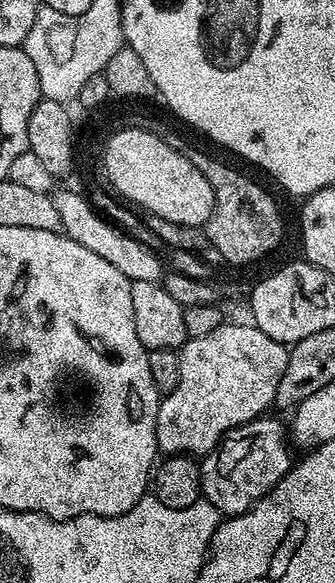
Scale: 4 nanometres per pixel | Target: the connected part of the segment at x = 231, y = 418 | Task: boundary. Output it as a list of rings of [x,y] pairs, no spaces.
[[[223,322],[216,330],[201,337],[189,338],[179,349],[180,369],[178,386],[170,390],[160,401],[156,423],[156,446],[164,454],[187,454],[203,458],[213,452],[216,445],[228,435],[231,428],[242,426],[269,411],[276,403],[278,384],[288,365],[289,349],[274,342],[270,334],[262,334],[251,322],[229,324]]]

